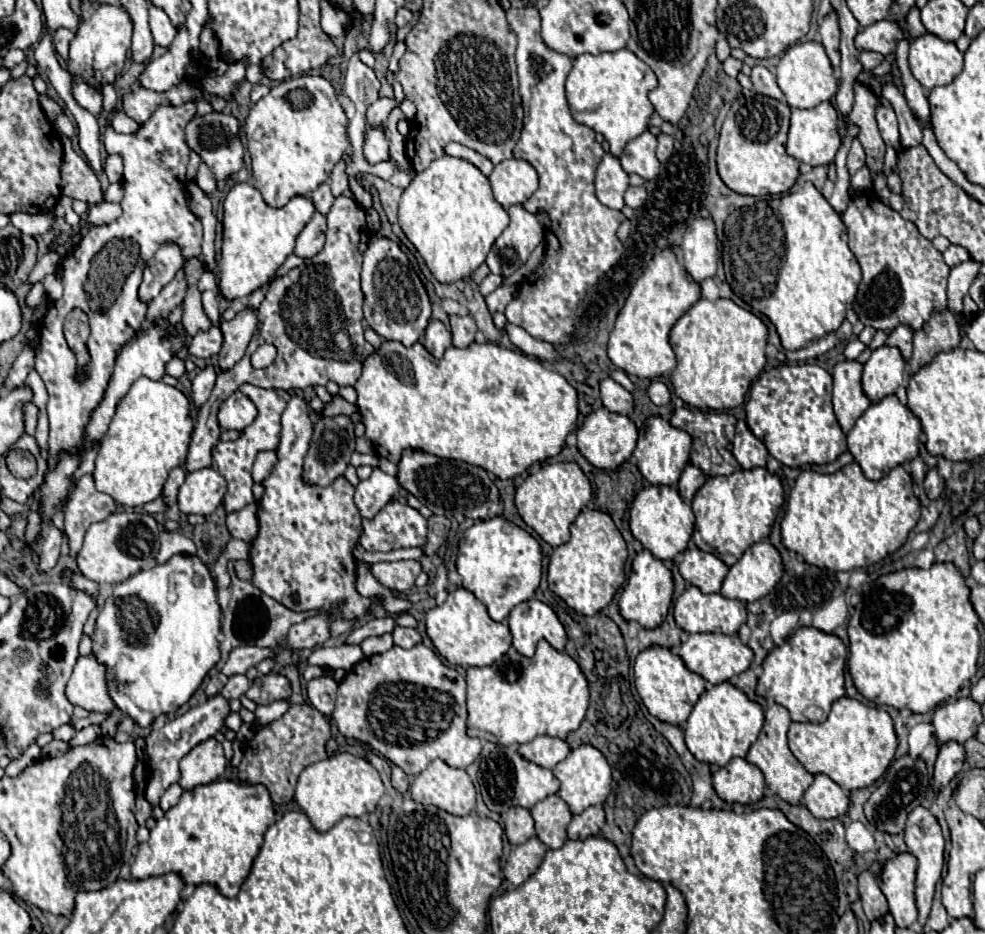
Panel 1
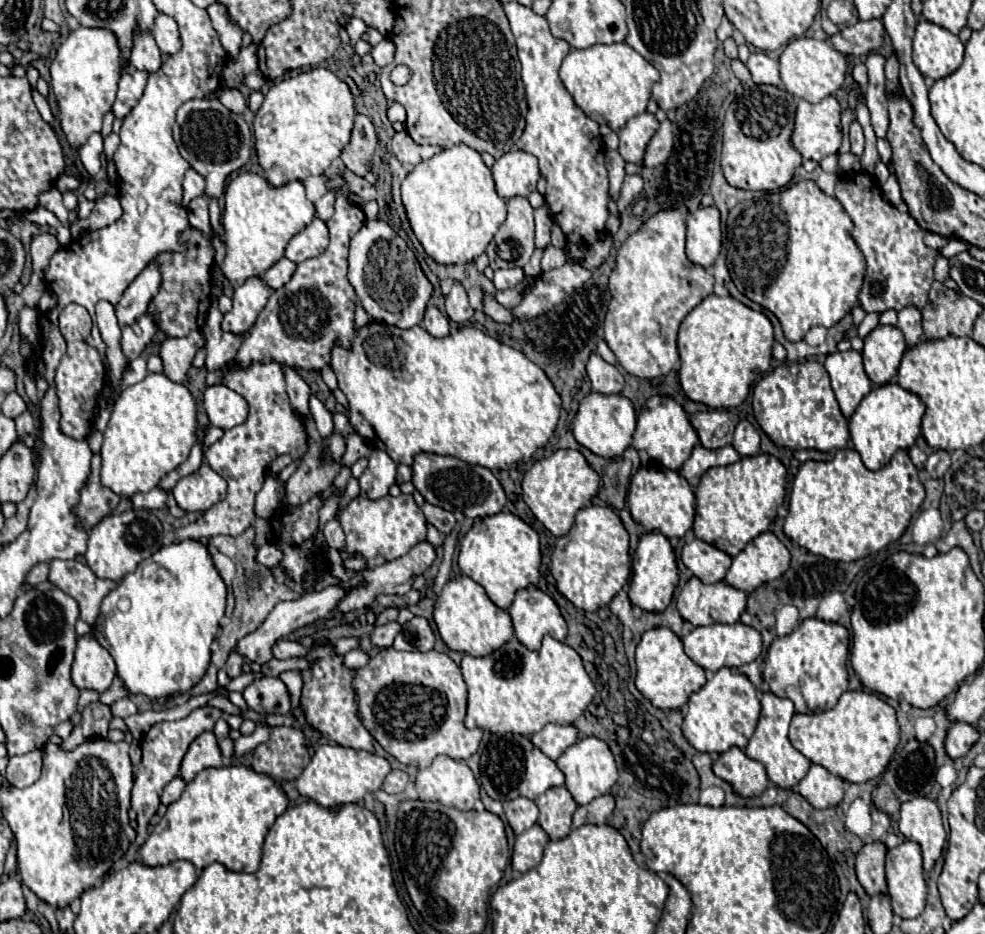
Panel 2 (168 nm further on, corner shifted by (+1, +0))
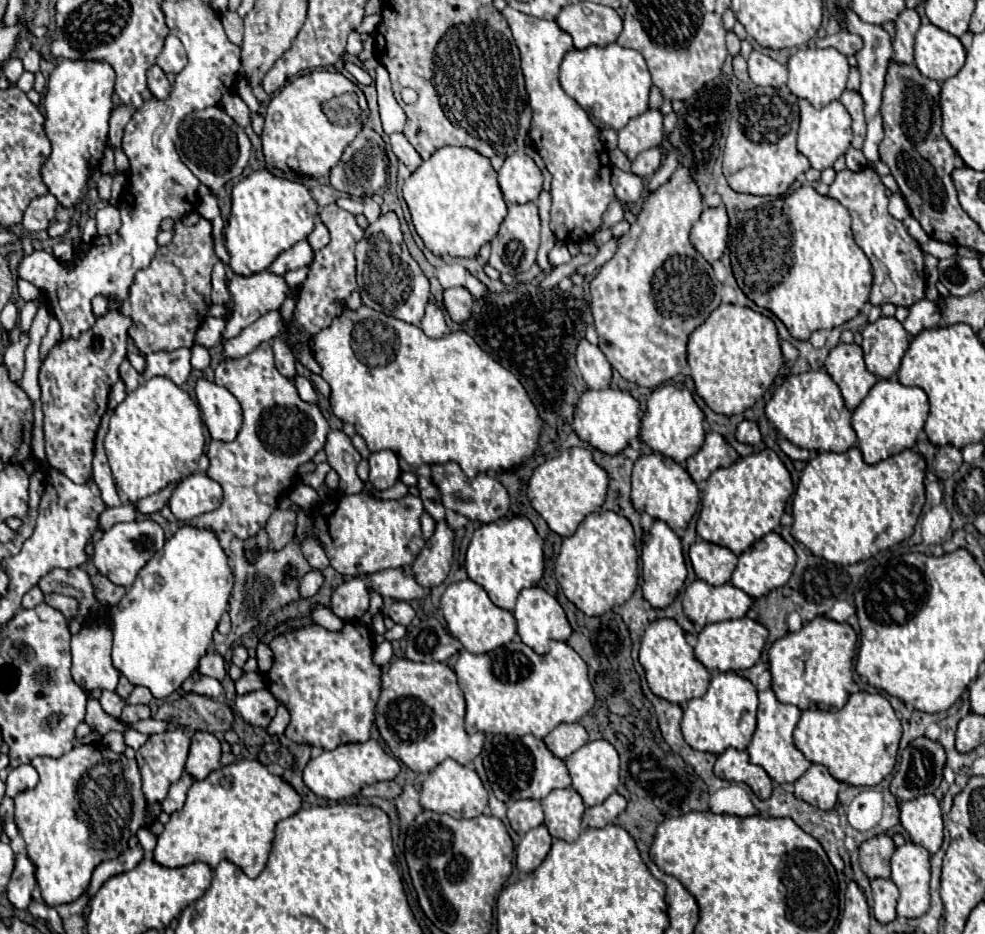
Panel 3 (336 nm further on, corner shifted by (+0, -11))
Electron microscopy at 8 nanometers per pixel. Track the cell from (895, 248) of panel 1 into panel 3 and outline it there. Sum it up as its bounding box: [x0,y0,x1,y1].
[830,169,926,307]

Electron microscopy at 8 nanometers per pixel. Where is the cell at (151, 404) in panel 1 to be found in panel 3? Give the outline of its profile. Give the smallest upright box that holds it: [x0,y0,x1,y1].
[104,377,204,503]

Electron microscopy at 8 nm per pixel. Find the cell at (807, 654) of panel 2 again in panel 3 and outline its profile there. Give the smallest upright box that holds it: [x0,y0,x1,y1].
[768,617,856,711]

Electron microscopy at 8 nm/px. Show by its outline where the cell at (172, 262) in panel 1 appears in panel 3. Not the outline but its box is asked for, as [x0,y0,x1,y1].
[40,309,132,483]

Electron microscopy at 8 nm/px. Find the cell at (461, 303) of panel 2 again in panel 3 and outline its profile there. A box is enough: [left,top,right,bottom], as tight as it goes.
[444,287,474,323]

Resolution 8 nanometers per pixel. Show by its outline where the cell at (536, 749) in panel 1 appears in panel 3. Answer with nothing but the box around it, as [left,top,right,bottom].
[544,723,588,759]

